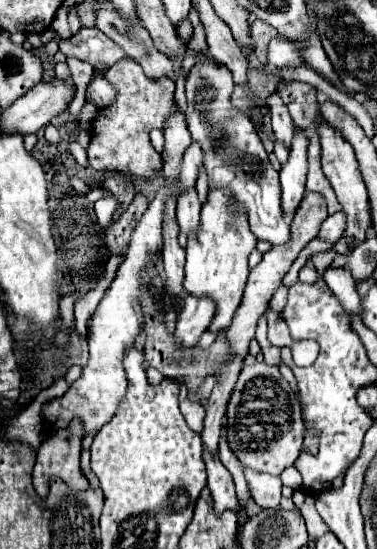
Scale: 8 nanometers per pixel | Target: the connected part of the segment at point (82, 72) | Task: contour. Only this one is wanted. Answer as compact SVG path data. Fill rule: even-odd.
M68 58L66 62L70 66L72 80L76 84L76 98L70 104L68 112L72 116L78 116L80 110L82 110L82 106L86 104L86 88L88 88L88 82L92 80L92 76L94 76L94 68L88 62L82 62L82 60L76 60L76 58Z

